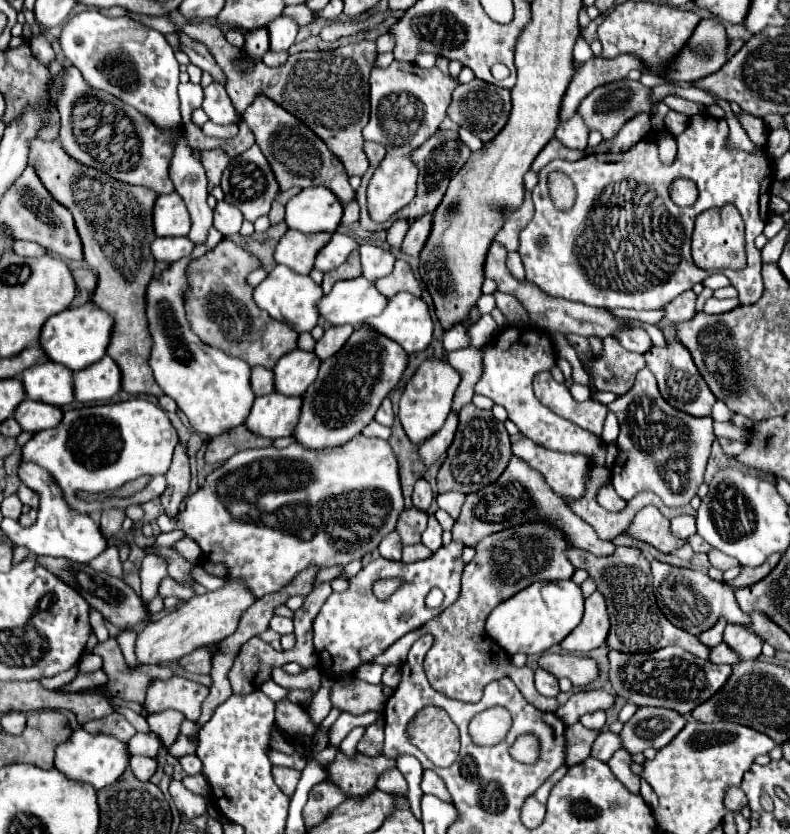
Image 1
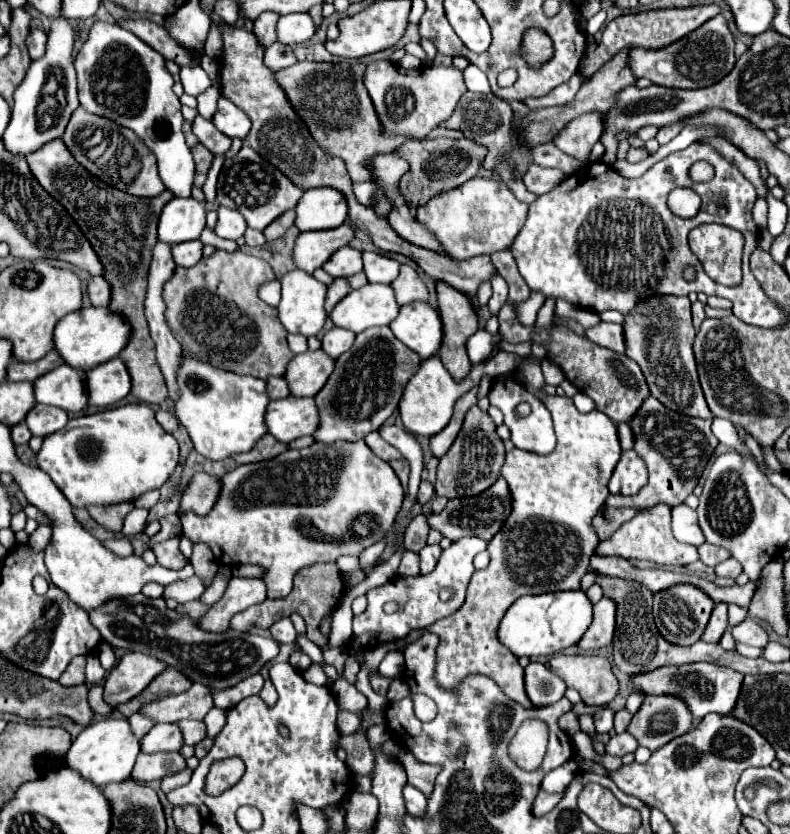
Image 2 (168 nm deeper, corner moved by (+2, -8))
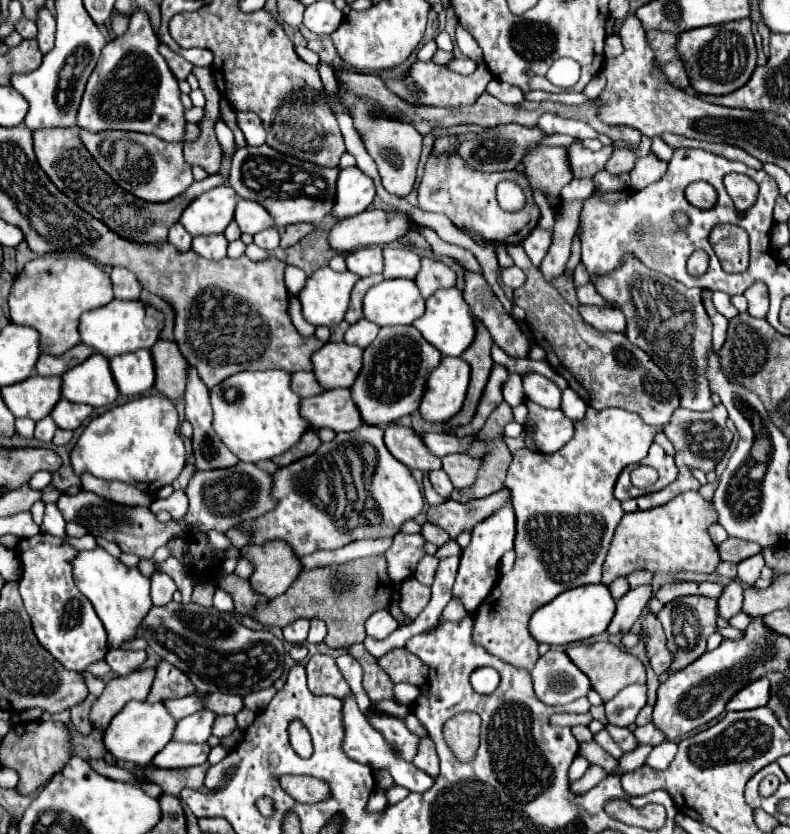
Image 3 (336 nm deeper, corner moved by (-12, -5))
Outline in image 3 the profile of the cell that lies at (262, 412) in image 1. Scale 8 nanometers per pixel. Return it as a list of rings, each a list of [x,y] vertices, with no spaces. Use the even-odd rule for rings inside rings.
[[[332,389],[300,401],[300,415],[312,431],[330,427],[332,431],[354,431],[362,425],[348,389]]]

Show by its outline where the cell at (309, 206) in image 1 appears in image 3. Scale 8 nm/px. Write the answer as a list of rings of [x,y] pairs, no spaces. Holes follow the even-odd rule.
[[[358,167],[340,169],[338,183],[336,183],[336,199],[332,205],[330,215],[336,219],[346,219],[366,211],[368,205],[374,201],[376,191],[370,177],[366,177]]]

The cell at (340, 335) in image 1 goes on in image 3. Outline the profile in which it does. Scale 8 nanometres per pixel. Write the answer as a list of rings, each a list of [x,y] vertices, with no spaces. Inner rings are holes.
[[[360,319],[358,323],[348,327],[348,331],[344,333],[344,341],[348,345],[358,345],[364,349],[376,339],[378,331],[380,331],[380,327],[376,323],[370,323],[368,319]]]

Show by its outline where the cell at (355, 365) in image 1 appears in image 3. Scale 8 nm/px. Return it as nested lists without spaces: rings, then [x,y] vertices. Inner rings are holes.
[[[412,325],[382,327],[378,337],[364,349],[362,369],[350,387],[350,397],[360,411],[362,423],[370,427],[390,425],[418,409],[428,373],[434,371],[442,355]]]

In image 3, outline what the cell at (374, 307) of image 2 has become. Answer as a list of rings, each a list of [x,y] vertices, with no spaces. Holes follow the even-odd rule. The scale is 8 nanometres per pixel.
[[[392,279],[374,285],[364,297],[364,317],[380,327],[410,325],[424,311],[424,299],[412,279]]]

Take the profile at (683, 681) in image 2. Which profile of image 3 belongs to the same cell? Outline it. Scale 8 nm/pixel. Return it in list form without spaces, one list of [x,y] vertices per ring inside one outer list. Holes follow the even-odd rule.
[[[766,677],[756,679],[752,683],[748,683],[746,687],[742,687],[728,703],[726,703],[726,711],[744,711],[744,709],[756,709],[766,705],[768,699],[768,691],[770,691],[770,683]]]

